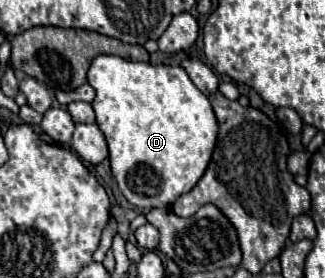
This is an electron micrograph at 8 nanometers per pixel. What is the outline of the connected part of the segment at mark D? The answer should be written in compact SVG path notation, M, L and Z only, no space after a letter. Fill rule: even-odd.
M118 56L94 58L88 70L88 84L96 90L92 102L96 124L106 136L112 174L116 176L124 198L138 210L170 208L178 196L188 194L198 184L212 158L218 138L218 122L210 100L190 82L184 68L128 62Z

